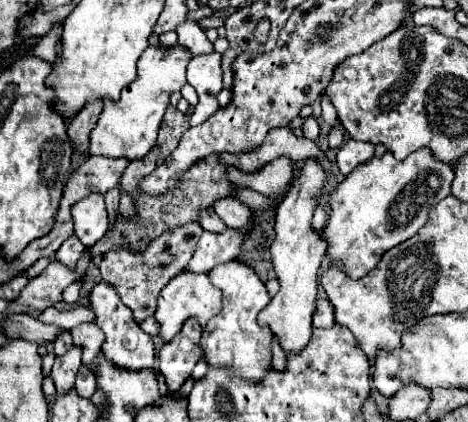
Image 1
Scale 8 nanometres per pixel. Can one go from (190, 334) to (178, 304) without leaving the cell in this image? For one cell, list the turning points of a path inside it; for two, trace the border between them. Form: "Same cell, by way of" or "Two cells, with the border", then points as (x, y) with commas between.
Two cells, with the border (164, 343), (171, 342), (174, 339), (174, 336), (177, 336), (178, 332), (182, 331), (184, 324), (190, 318), (198, 320), (202, 330)

